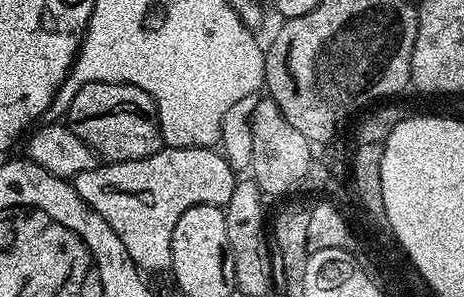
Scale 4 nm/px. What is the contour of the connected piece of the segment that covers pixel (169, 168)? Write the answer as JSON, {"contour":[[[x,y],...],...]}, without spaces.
{"contour":[[[168,147],[153,153],[144,159],[134,159],[124,163],[104,162],[88,171],[74,172],[75,192],[86,201],[121,237],[121,245],[125,245],[125,253],[135,262],[140,272],[164,271],[171,265],[171,242],[173,228],[185,209],[193,209],[193,205],[213,205],[226,208],[229,197],[233,197],[233,189],[237,182],[237,172],[229,165],[229,161],[215,147]]]}

